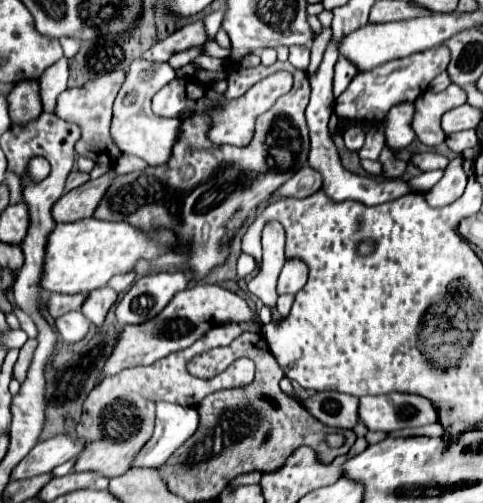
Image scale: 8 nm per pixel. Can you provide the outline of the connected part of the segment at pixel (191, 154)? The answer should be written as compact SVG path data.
M238 62L228 64L226 66L226 74L228 74L228 90L226 96L228 98L238 98L242 96L248 88L252 88L256 84L256 80L262 80L264 76L276 72L276 70L288 70L294 74L294 86L288 94L280 96L280 100L276 100L276 104L258 116L256 120L256 132L254 138L248 146L244 148L236 148L236 146L216 146L206 138L206 130L208 130L208 118L204 114L198 114L190 120L184 120L180 130L180 140L174 146L172 152L172 160L164 166L158 168L146 168L140 172L132 172L132 174L124 174L118 176L112 186L108 188L106 196L102 198L102 202L98 204L98 208L94 210L94 216L100 220L124 220L130 222L142 230L152 230L152 228L170 228L176 232L176 236L180 236L180 240L184 244L190 242L190 264L196 270L196 278L204 278L212 268L224 264L228 250L220 250L222 244L226 244L230 240L230 236L236 232L236 228L248 218L250 210L254 210L256 206L260 206L264 200L268 200L286 180L290 180L300 168L304 168L302 164L306 164L306 150L308 150L308 128L306 128L306 120L304 120L304 110L308 106L308 96L310 96L310 84L308 84L308 76L306 72L292 68L290 62L274 62L272 66L256 66L256 68L242 68Z

